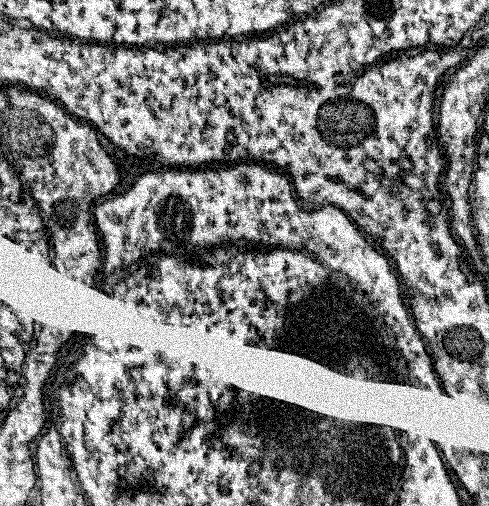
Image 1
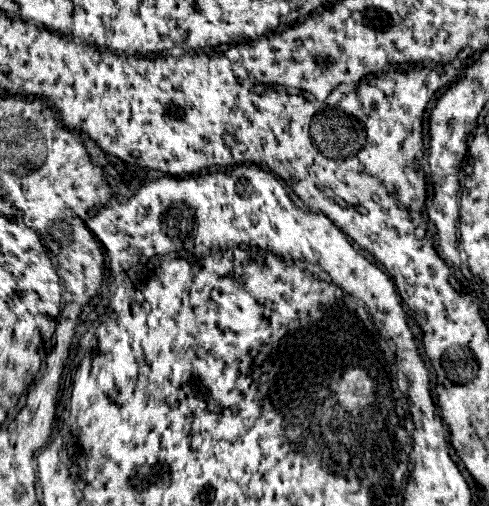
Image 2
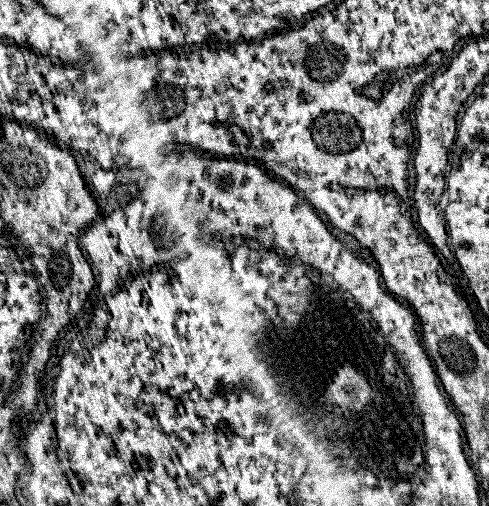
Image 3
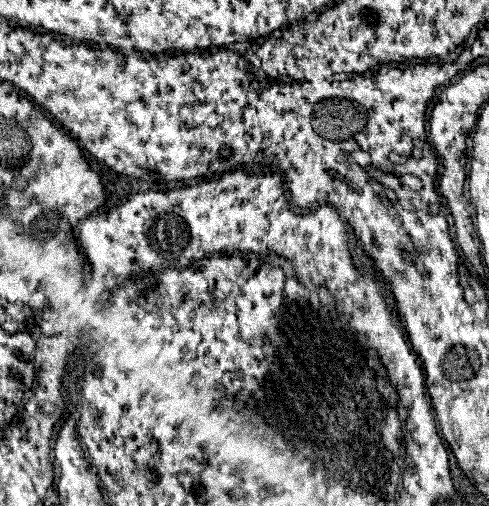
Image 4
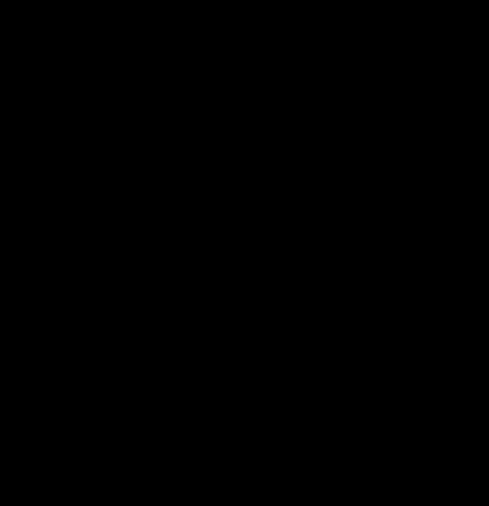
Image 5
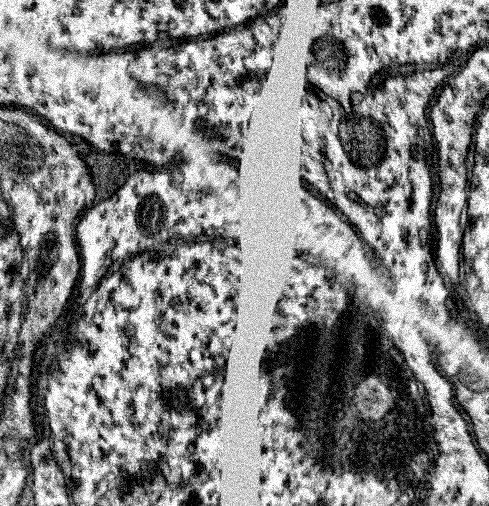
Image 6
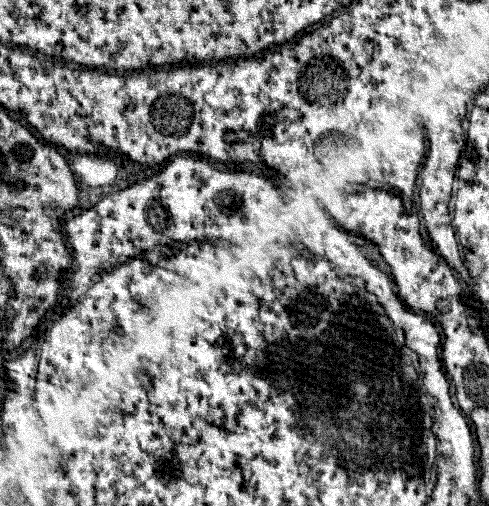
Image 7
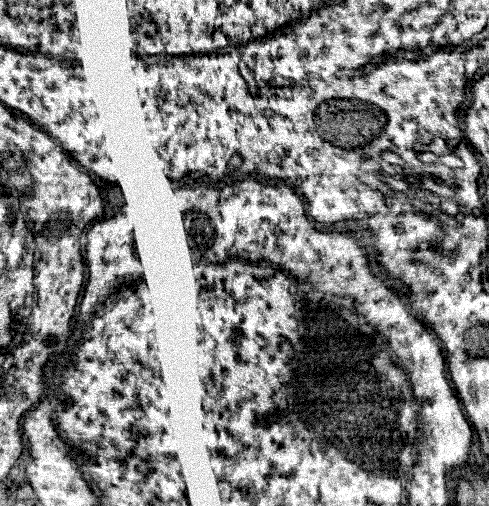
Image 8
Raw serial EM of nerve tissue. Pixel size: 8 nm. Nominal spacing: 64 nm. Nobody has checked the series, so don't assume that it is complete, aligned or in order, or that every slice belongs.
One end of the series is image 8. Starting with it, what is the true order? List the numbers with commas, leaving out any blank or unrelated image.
8, 4, 1, 2, 6, 3, 7

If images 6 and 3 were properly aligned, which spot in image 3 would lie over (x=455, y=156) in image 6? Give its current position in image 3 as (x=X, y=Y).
(x=439, y=148)

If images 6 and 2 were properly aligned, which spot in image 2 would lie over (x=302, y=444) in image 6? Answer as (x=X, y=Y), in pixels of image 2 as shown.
(x=278, y=434)

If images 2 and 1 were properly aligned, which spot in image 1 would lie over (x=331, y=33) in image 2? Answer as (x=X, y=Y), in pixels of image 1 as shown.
(x=337, y=27)

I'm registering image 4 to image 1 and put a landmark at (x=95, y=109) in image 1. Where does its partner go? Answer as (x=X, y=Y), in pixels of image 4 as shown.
(x=81, y=119)

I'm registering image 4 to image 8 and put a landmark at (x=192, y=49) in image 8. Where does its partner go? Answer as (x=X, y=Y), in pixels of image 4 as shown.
(x=179, y=45)

